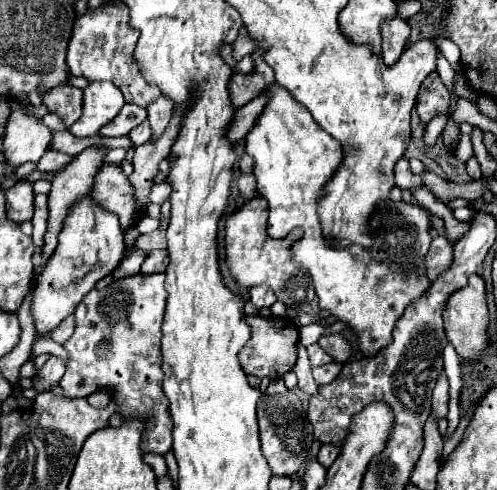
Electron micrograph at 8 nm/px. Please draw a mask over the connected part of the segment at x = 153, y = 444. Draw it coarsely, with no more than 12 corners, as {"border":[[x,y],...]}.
{"border":[[165,274],[93,288],[75,310],[67,398],[109,386],[145,424],[173,444],[159,346]]}

